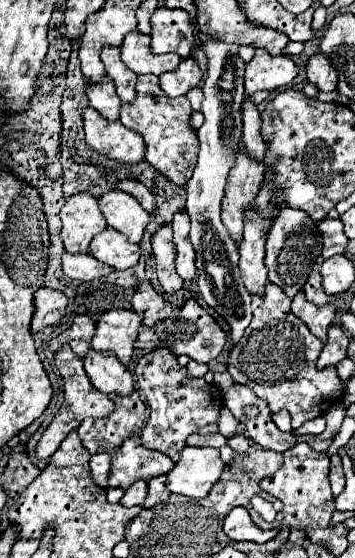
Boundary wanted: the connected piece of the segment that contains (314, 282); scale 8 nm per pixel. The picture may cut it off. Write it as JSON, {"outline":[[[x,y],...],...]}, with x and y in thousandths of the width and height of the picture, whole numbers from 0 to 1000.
{"outline":[[[885,471],[890,478],[879,478],[873,486],[873,496],[856,511],[856,525],[862,525],[862,536],[890,543],[890,547],[913,547],[913,543],[935,543],[935,539],[952,539],[952,532],[935,532],[935,529],[918,529],[907,511],[901,511],[901,489],[896,489],[896,471]]]}

